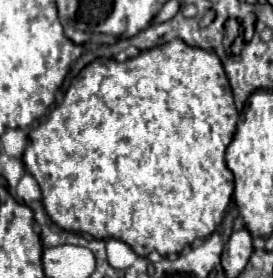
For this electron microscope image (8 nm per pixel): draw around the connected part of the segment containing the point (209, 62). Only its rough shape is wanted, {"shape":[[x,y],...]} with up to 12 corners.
{"shape":[[182,40],[98,58],[22,162],[62,230],[180,254],[238,110]]}

